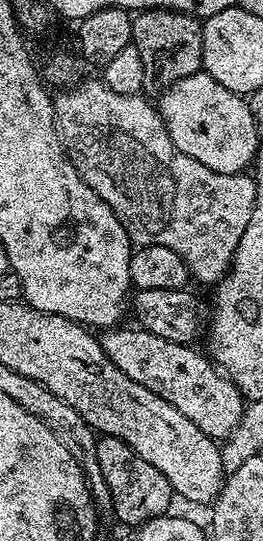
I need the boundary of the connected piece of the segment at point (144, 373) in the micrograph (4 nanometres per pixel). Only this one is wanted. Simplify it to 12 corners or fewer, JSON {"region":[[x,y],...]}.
{"region":[[149,330],[99,335],[130,380],[206,436],[229,438],[246,399],[211,357]]}

